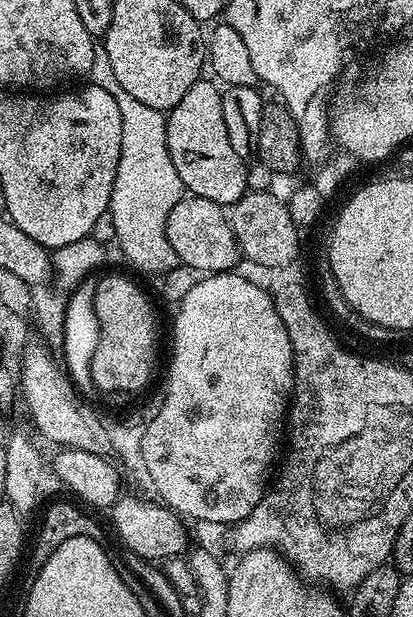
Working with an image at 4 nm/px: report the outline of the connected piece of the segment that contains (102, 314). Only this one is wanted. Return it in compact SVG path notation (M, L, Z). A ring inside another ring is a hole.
M105 275L97 279L95 314L99 321L99 343L91 360L94 388L100 391L141 391L153 375L153 362L157 359L157 319L147 296L137 283L125 275Z

